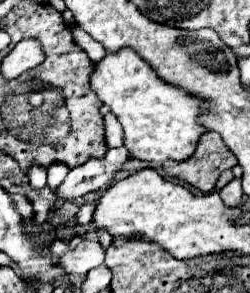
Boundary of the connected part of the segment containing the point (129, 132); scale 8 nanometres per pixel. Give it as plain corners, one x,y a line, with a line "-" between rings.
131,48
107,54
101,62
97,62
95,72
91,74
91,88
119,118
125,130
125,148
137,160
151,160
159,164
165,160
183,162
191,158
199,136
207,132
207,128
199,122
199,116
207,112
209,104
191,96
191,92
183,92
183,88
175,88
165,80
159,80
159,74
155,74
155,70

